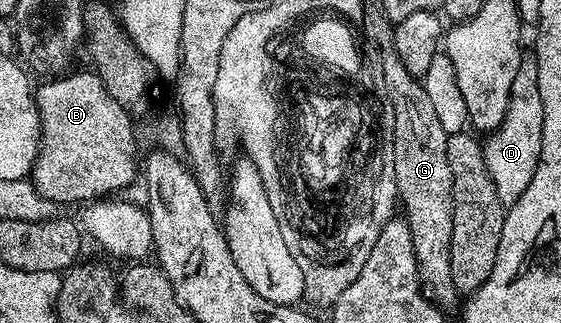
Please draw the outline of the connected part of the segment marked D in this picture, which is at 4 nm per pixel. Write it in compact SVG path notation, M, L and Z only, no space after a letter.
M525 54L521 58L521 66L517 66L517 78L513 78L513 86L501 126L490 133L482 145L489 177L492 178L497 196L504 206L517 202L517 198L525 194L525 186L533 182L533 174L541 158L542 129L543 107L541 90L537 86L537 62L534 55Z

